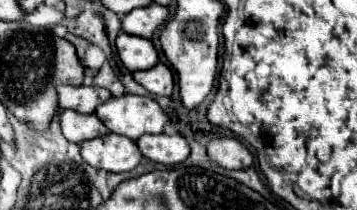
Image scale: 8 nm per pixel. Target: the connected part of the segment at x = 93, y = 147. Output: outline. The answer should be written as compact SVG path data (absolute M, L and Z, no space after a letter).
M116 133L84 141L80 149L86 163L110 173L132 171L142 161L142 153L136 149L134 141Z

